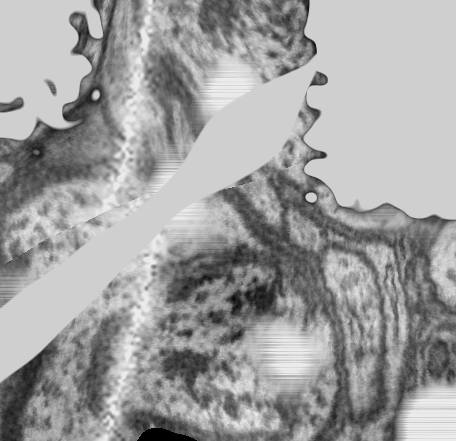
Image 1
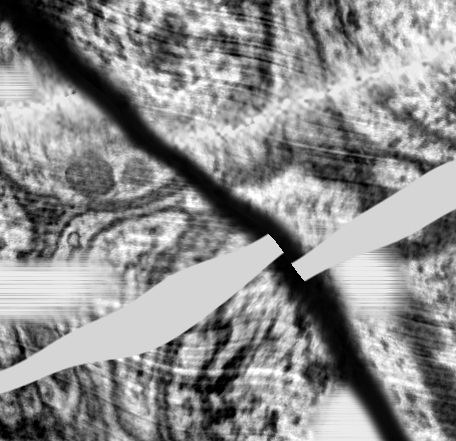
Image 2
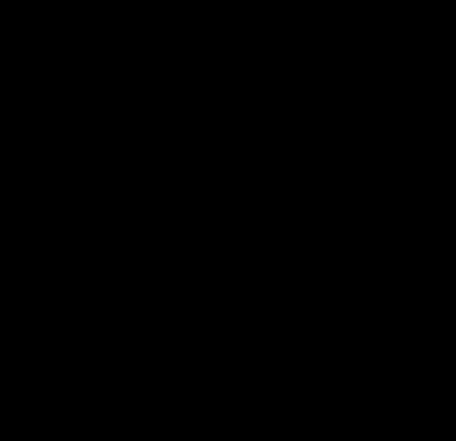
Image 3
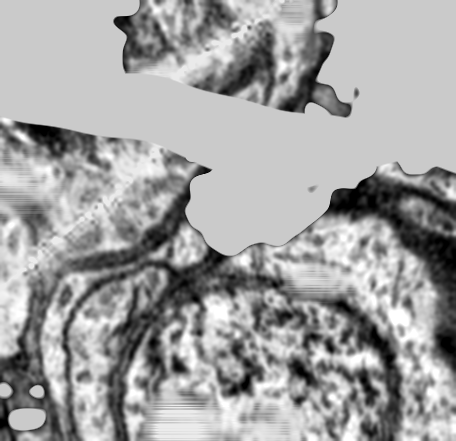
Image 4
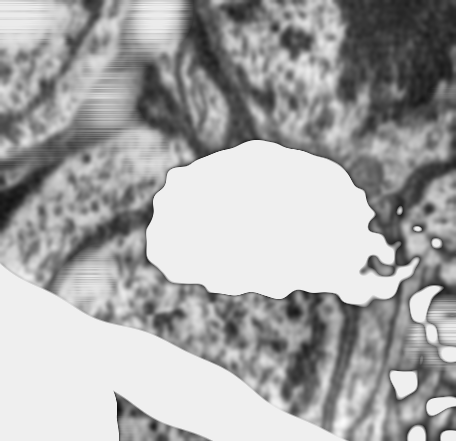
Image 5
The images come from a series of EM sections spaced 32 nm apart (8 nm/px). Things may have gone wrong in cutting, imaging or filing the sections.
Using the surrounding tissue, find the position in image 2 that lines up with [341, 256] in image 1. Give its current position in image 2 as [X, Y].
[150, 224]

